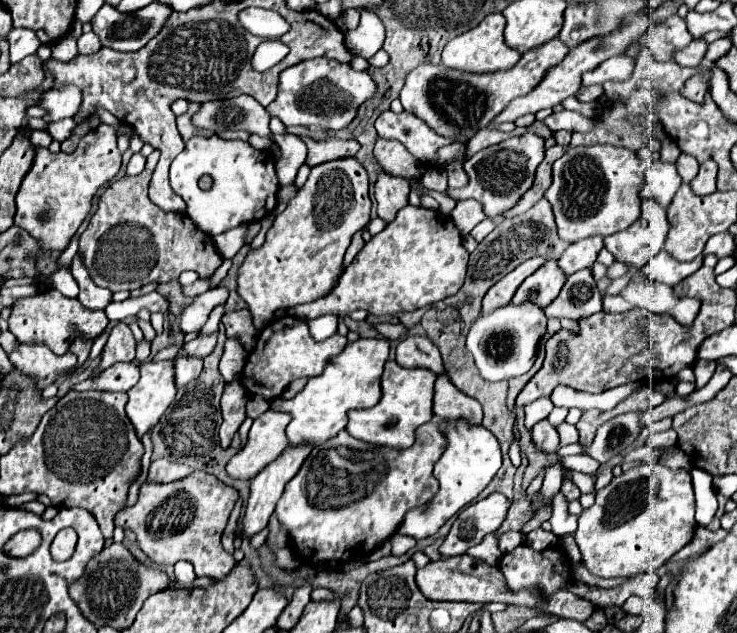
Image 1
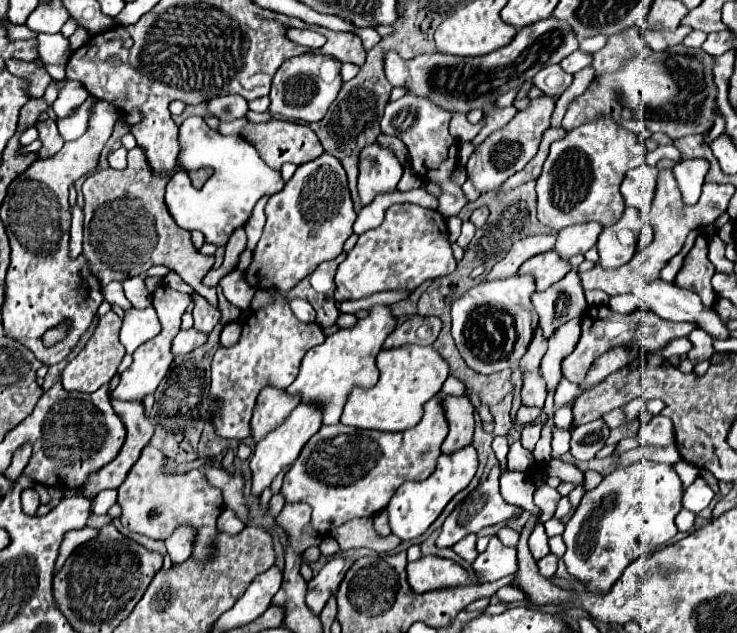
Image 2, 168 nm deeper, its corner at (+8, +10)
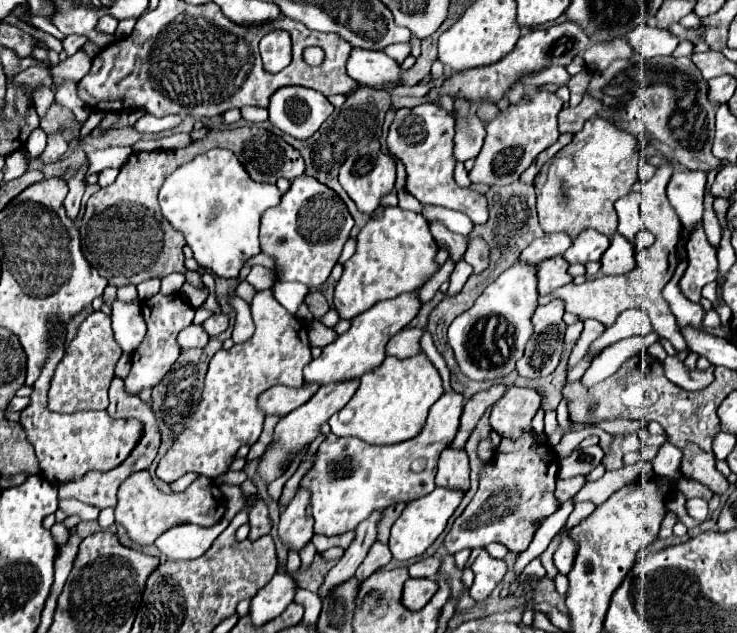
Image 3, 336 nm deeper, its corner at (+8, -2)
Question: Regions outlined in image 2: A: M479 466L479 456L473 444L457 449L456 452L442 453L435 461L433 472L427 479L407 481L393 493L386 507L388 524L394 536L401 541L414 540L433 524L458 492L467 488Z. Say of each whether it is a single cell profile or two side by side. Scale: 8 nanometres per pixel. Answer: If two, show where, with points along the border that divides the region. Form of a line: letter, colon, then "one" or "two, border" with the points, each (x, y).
A: one

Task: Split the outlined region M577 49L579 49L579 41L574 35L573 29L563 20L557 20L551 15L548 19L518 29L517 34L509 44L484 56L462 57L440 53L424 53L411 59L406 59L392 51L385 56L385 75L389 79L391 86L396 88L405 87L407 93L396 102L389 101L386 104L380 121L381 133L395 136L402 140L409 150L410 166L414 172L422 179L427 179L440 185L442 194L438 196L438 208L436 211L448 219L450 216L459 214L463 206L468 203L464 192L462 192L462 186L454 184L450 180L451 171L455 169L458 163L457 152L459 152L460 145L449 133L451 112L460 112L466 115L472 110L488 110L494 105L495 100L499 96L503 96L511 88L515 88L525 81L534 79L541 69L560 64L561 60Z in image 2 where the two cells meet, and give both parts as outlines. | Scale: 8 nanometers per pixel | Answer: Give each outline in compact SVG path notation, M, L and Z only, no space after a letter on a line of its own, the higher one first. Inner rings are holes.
M553 15L517 31L513 40L500 50L484 56L462 57L449 54L419 54L411 59L390 51L385 56L385 75L392 87L406 88L412 96L424 97L437 107L466 115L472 110L488 110L499 96L511 88L532 80L541 69L560 64L579 49L573 29Z
M406 93L396 102L389 101L384 108L380 121L382 134L395 136L407 146L410 155L410 166L422 179L430 180L440 185L441 196L438 196L436 211L443 214L446 219L456 216L466 206L467 199L462 192L462 186L450 180L450 174L457 166L457 152L460 143L449 133L449 120L452 114L432 104L424 97L412 96Z

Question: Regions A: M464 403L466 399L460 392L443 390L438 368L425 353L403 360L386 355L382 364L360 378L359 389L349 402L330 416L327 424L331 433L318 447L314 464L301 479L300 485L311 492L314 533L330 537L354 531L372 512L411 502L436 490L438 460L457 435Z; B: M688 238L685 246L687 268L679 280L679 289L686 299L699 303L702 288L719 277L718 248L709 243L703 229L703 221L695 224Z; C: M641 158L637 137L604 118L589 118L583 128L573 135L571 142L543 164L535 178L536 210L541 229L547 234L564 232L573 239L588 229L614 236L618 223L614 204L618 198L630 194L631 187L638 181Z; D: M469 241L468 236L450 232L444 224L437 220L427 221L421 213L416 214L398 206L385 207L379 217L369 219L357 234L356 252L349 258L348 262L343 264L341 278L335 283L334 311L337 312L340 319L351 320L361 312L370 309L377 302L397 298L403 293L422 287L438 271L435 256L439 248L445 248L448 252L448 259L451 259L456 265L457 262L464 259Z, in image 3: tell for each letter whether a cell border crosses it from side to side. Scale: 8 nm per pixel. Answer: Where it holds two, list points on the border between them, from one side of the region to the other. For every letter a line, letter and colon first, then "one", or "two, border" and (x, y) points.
A: two, border (443, 390), (430, 406), (422, 428), (408, 439), (379, 445), (359, 437), (331, 433)
B: one
C: one
D: two, border (429, 221), (429, 230), (438, 248)

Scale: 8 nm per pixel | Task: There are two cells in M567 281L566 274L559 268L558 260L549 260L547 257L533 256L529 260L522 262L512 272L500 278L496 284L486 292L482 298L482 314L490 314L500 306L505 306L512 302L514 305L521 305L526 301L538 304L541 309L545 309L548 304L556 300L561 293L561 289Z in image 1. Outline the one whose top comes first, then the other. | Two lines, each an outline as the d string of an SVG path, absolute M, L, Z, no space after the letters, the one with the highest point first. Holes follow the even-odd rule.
M533 256L529 260L522 262L512 272L500 278L496 284L486 292L482 298L482 314L490 314L493 310L497 310L500 306L505 306L512 302L512 298L525 278L531 276L535 270L539 269L547 262L547 257Z
M547 259L543 266L519 285L512 298L512 304L521 305L523 302L531 301L545 309L556 300L566 281L566 274L559 268L558 260Z

